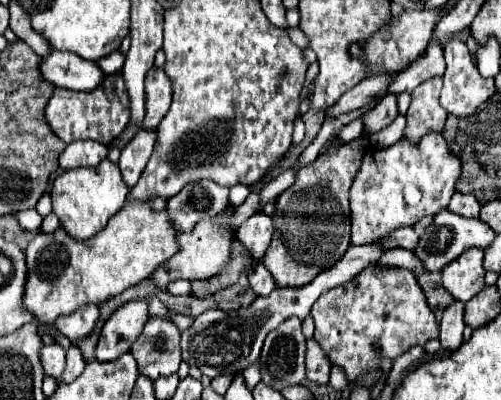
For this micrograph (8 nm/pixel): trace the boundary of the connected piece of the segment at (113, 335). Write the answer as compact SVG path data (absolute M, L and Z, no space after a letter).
M134 299L118 307L104 323L100 339L94 351L96 361L114 361L120 355L128 353L134 339L142 333L142 327L148 319L146 299Z

